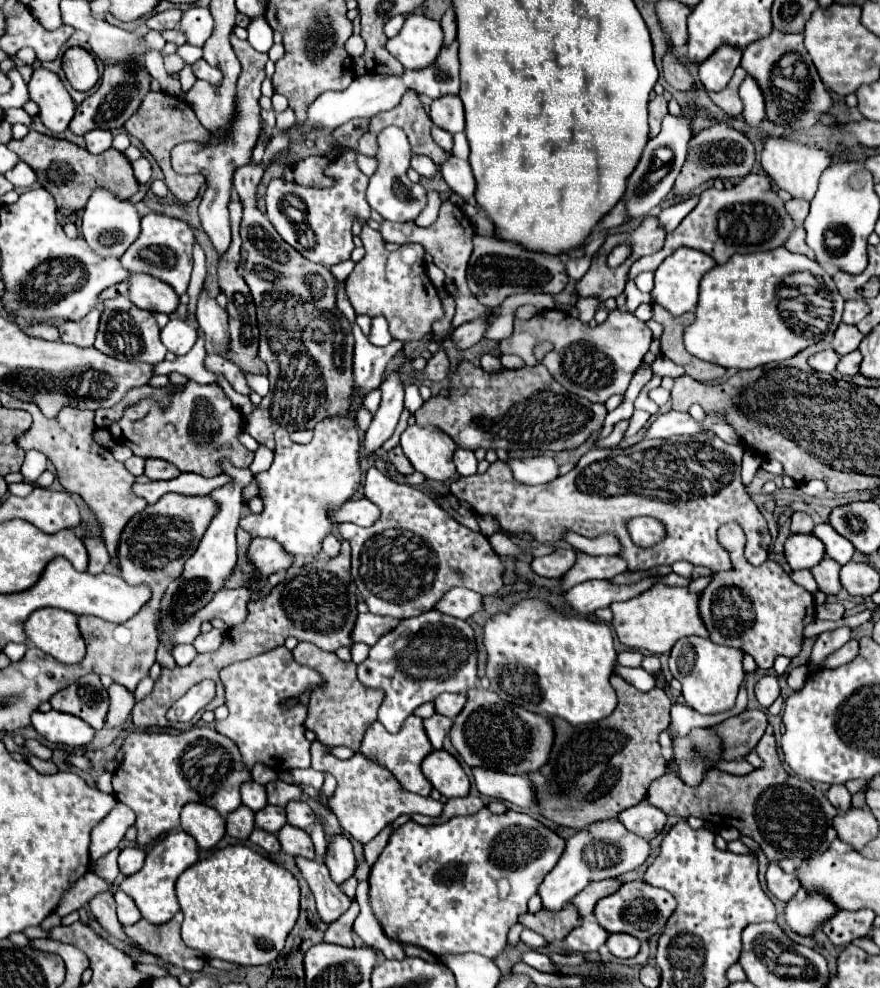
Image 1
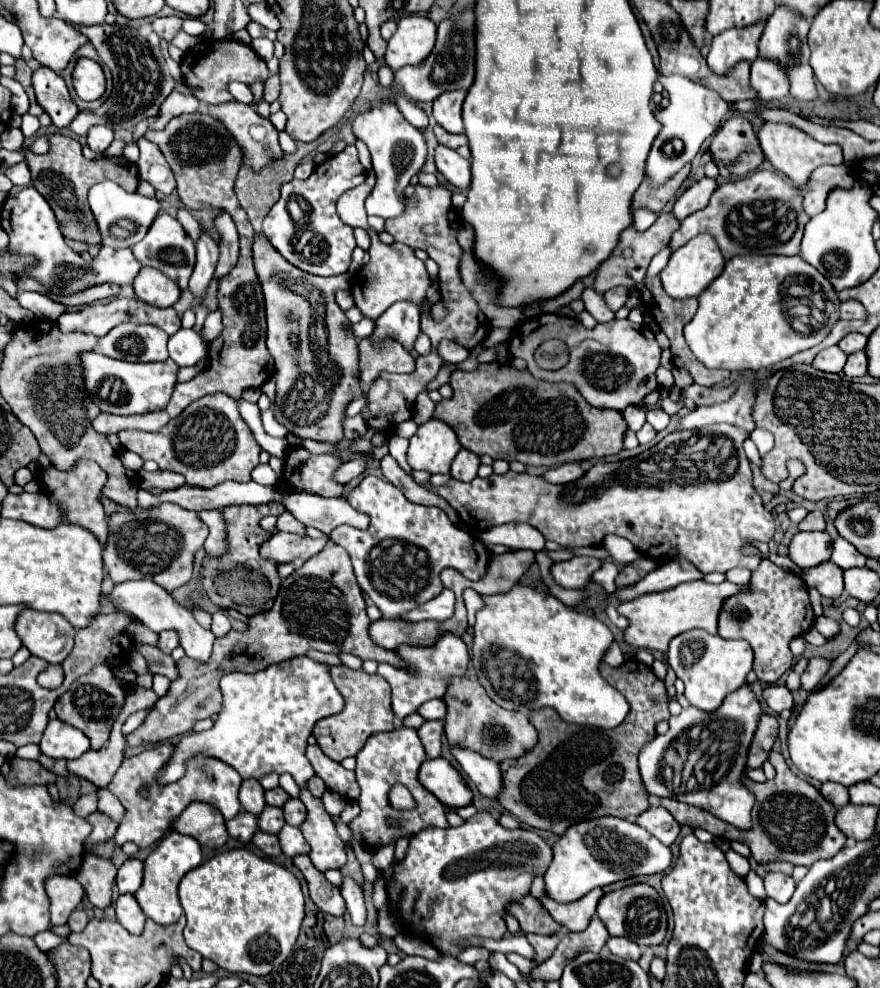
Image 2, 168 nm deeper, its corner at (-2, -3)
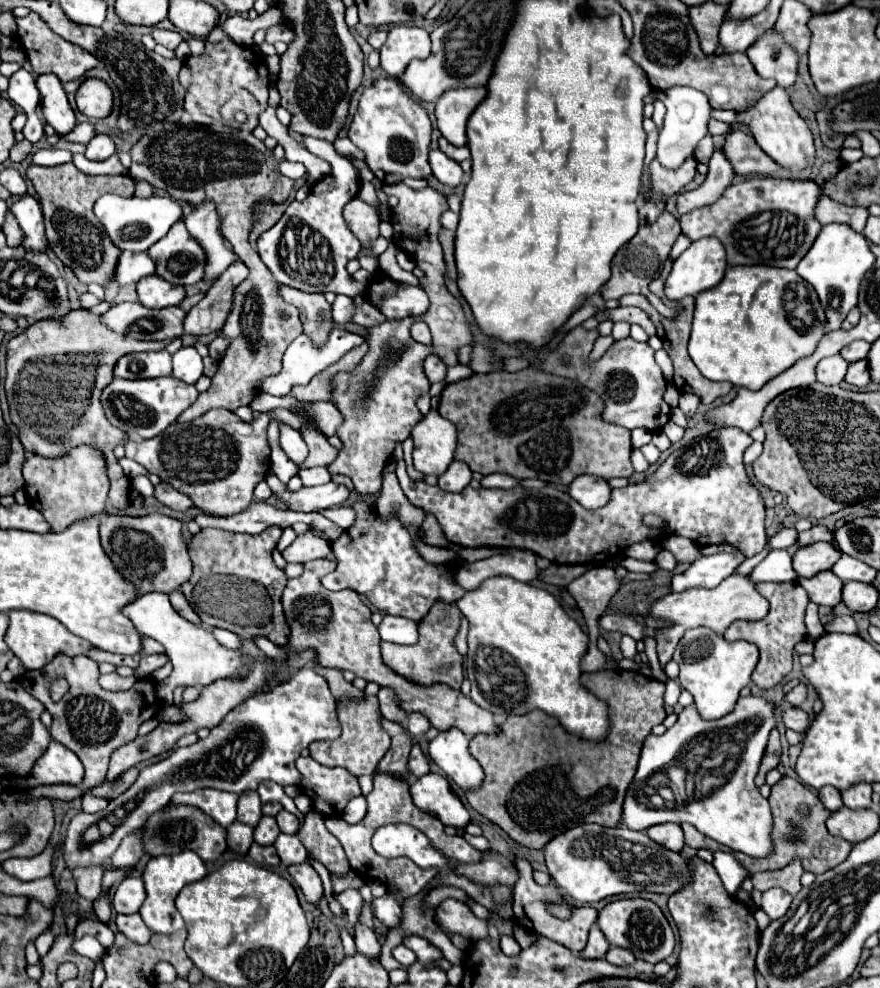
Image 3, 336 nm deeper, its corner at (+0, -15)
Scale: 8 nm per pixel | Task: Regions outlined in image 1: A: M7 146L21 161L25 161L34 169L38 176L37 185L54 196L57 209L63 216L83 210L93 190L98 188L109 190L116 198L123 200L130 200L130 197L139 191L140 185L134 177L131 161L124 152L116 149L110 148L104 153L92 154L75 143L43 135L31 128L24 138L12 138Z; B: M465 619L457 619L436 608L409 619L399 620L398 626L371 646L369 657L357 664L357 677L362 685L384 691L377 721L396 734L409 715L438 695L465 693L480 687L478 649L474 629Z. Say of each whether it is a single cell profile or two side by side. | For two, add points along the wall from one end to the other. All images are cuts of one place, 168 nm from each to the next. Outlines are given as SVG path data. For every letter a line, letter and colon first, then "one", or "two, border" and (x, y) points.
A: one
B: one

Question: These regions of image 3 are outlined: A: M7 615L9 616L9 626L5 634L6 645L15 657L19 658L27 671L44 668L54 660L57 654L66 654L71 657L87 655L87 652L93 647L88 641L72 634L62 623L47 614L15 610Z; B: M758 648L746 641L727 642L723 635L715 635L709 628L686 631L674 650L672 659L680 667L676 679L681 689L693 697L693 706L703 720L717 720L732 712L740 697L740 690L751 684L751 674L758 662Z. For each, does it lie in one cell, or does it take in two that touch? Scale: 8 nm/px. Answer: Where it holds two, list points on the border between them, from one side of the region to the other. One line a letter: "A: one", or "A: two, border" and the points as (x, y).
A: one
B: one

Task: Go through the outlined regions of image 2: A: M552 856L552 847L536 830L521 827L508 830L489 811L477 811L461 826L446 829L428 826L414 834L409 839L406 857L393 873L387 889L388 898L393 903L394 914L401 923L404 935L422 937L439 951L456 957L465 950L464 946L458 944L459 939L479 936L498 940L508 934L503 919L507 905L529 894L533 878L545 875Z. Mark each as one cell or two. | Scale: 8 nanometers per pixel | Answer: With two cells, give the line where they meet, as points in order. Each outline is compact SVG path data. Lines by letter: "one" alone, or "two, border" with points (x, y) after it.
A: one

